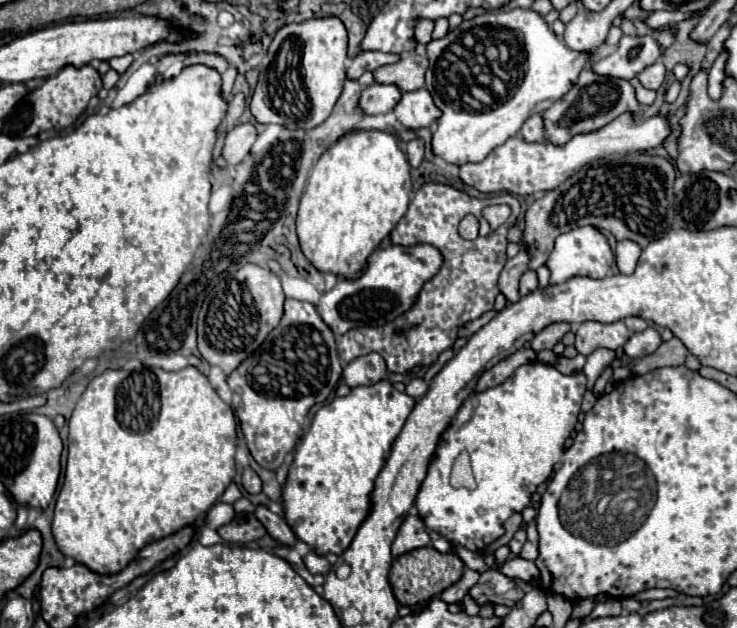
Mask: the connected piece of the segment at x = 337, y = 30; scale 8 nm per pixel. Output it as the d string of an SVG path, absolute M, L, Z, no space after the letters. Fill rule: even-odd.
M338 17L310 19L278 29L260 63L258 85L248 105L256 121L304 131L324 123L346 81L346 43L346 29Z

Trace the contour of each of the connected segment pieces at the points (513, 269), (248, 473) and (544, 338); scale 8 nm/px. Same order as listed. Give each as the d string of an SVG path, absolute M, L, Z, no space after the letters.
M520 249L520 253L516 257L508 259L504 271L500 273L498 289L512 303L516 303L520 299L520 295L518 295L518 281L524 275L524 271L528 269L528 261L530 261L530 257L528 257L526 249Z
M250 467L244 469L244 475L242 475L242 487L244 487L250 495L258 495L258 493L262 491L262 481L260 481L260 477L258 477Z
M552 323L552 325L544 327L540 333L534 335L534 339L530 341L530 345L532 345L532 349L536 353L540 353L544 349L554 349L554 345L558 341L562 341L564 333L568 333L568 331L570 331L568 323Z

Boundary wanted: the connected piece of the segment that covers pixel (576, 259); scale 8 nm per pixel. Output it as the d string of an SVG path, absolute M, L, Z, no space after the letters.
M578 227L578 229L570 231L566 235L560 235L556 239L554 251L548 257L546 267L550 271L550 283L556 285L556 283L564 283L564 281L568 281L570 277L576 277L576 275L596 277L596 279L606 277L606 273L610 271L612 259L614 259L614 253L610 249L610 243L598 229Z

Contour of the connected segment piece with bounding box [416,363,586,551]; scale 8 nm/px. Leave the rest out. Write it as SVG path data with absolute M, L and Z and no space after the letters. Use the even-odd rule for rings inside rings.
M528 363L522 365L500 387L488 389L484 393L472 393L460 407L452 425L444 431L428 467L422 489L416 497L418 515L424 519L426 527L436 533L442 533L442 537L446 537L448 541L468 547L470 551L484 551L486 545L500 539L504 535L504 521L514 513L522 513L524 507L530 505L530 497L536 491L536 487L550 477L554 463L560 461L564 441L570 437L576 425L584 391L584 373L562 375L552 365ZM464 449L470 453L474 477L478 483L474 491L454 489L450 485L453 463Z

